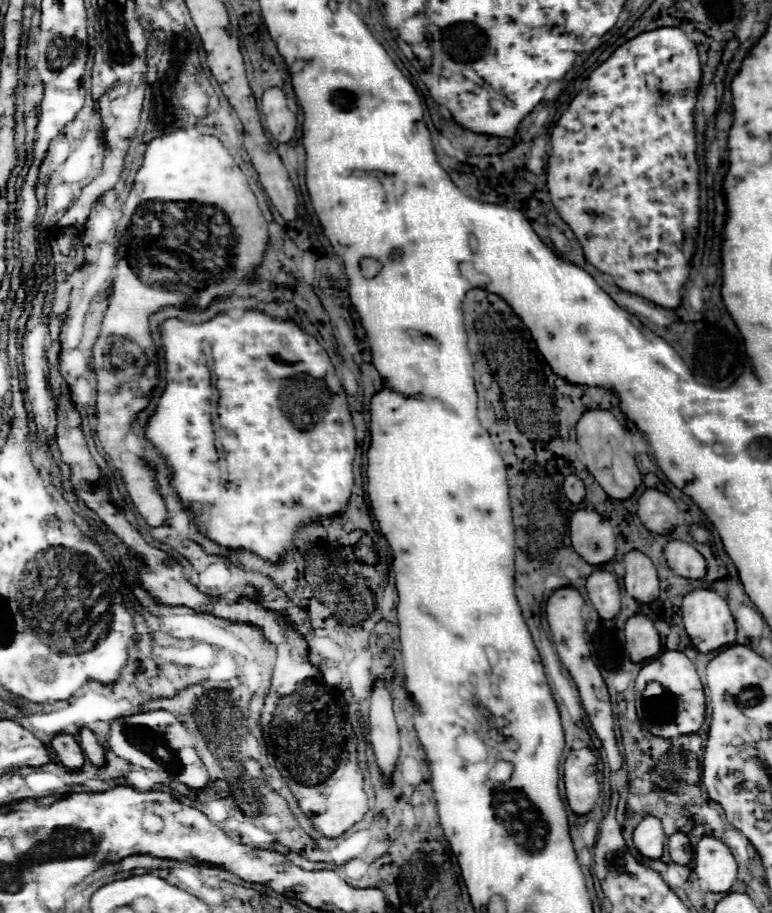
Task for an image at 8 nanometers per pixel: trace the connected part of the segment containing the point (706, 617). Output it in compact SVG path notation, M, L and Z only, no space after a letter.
M696 589L690 591L682 601L682 623L686 633L690 635L694 647L702 653L716 651L724 645L732 645L736 639L736 625L732 619L732 613L728 609L728 603L712 589Z

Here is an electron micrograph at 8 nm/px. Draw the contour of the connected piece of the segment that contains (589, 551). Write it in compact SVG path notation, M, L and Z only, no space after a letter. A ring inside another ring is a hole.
M578 509L570 519L574 551L590 565L604 565L614 559L614 531L610 523L592 509Z

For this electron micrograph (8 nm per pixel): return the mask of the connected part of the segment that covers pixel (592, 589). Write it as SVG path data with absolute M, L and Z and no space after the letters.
M596 569L586 581L588 599L602 619L614 619L620 611L620 587L612 573Z

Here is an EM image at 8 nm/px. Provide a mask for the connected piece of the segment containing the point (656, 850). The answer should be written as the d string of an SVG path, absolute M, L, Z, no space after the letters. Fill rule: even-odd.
M646 815L634 829L634 847L648 859L660 859L664 851L664 833L660 819Z

